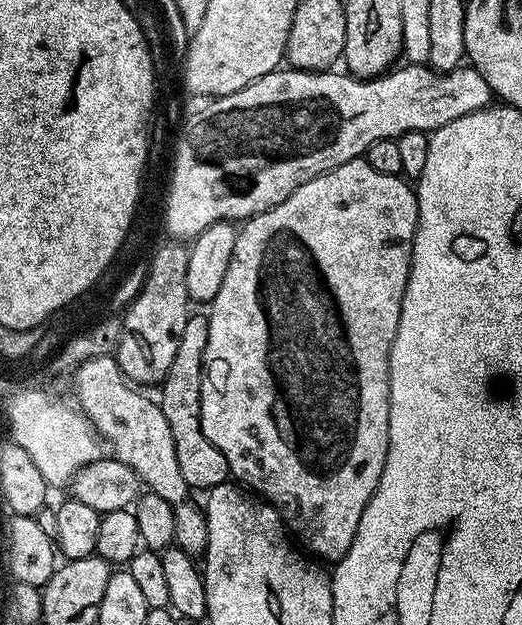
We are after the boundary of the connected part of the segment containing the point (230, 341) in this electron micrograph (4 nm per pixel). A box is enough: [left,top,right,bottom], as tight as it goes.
[202,157,420,564]

